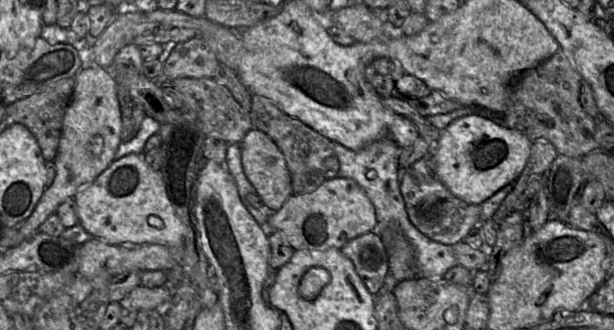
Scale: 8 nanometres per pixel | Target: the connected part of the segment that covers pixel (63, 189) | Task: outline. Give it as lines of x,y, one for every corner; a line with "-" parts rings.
92,66
87,69
80,69
74,77
75,85
71,101
61,128
61,137
58,151
54,160
56,176
52,185
45,189
31,215
18,225
19,232
17,244
34,236
40,225
52,214
56,213
58,206
67,199
73,199
78,191
89,186
108,166
113,162
115,153
122,141
122,118
117,98
117,85
113,77
106,69
99,66

